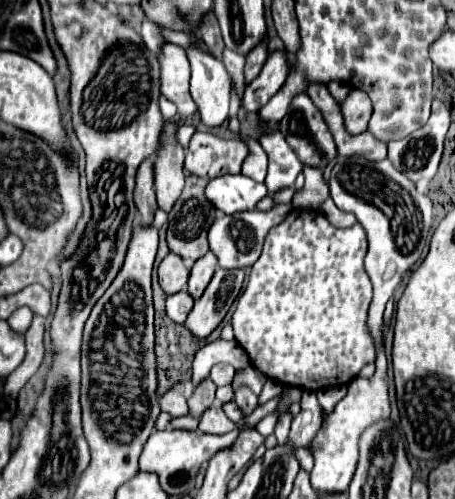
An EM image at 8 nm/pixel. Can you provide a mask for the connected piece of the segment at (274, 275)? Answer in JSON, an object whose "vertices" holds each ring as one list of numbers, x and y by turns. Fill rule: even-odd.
{"vertices":[[293,209,265,237,263,253,249,273,249,283,237,299,233,331,237,343,247,351,251,363,269,379,283,385,319,391,325,387,347,385,359,371,375,361,375,341,367,327,367,311,373,289,363,269,367,237,359,223,337,229,319,211]]}

